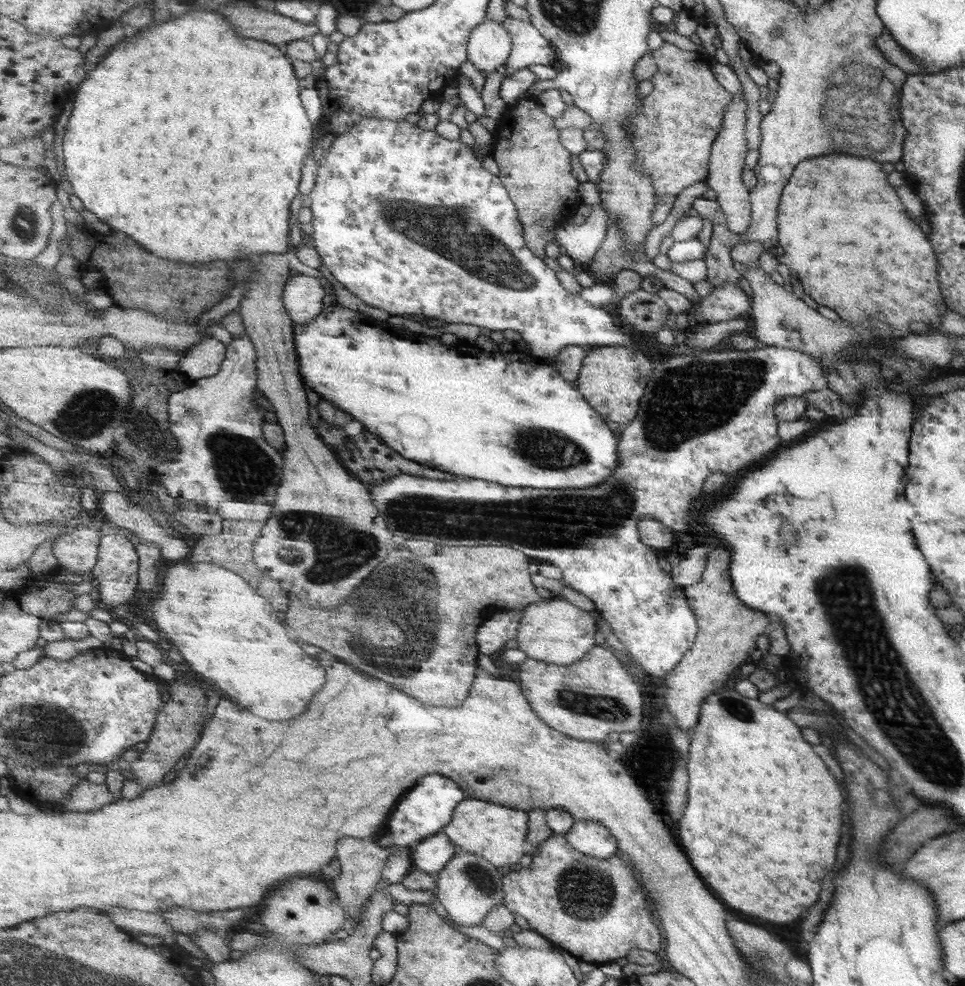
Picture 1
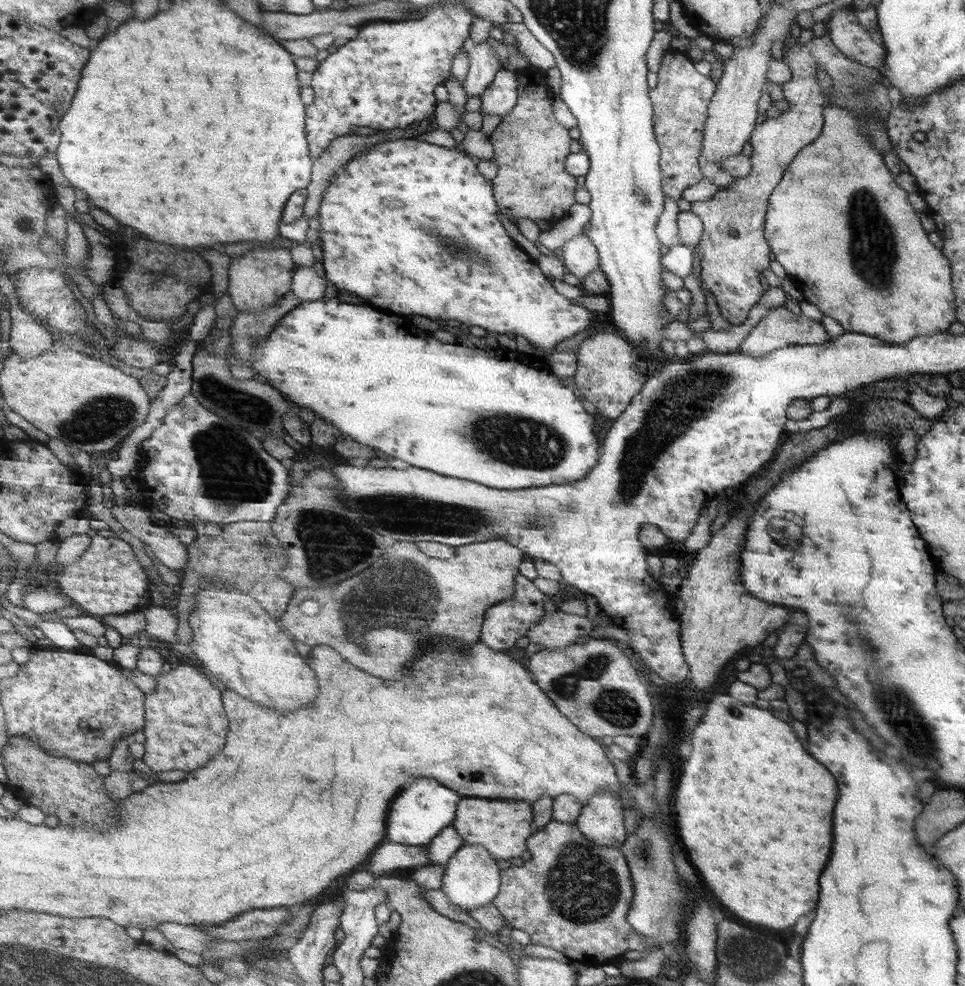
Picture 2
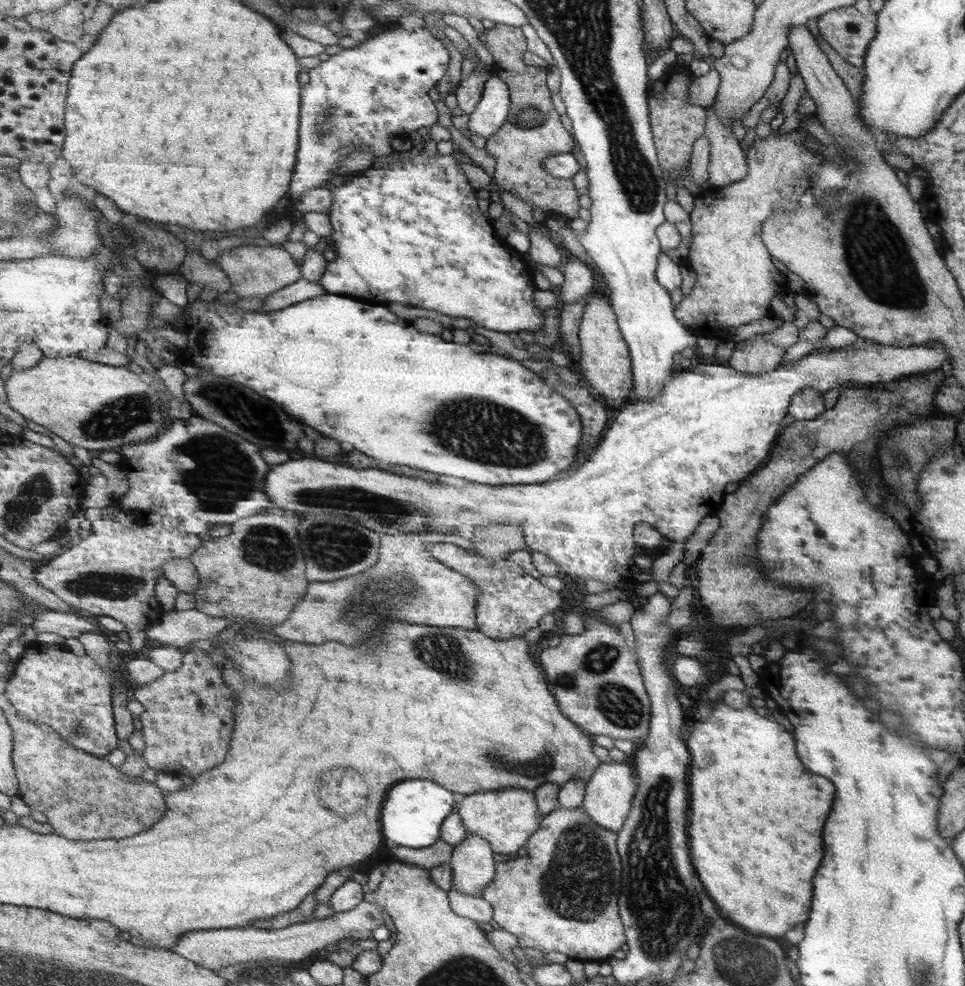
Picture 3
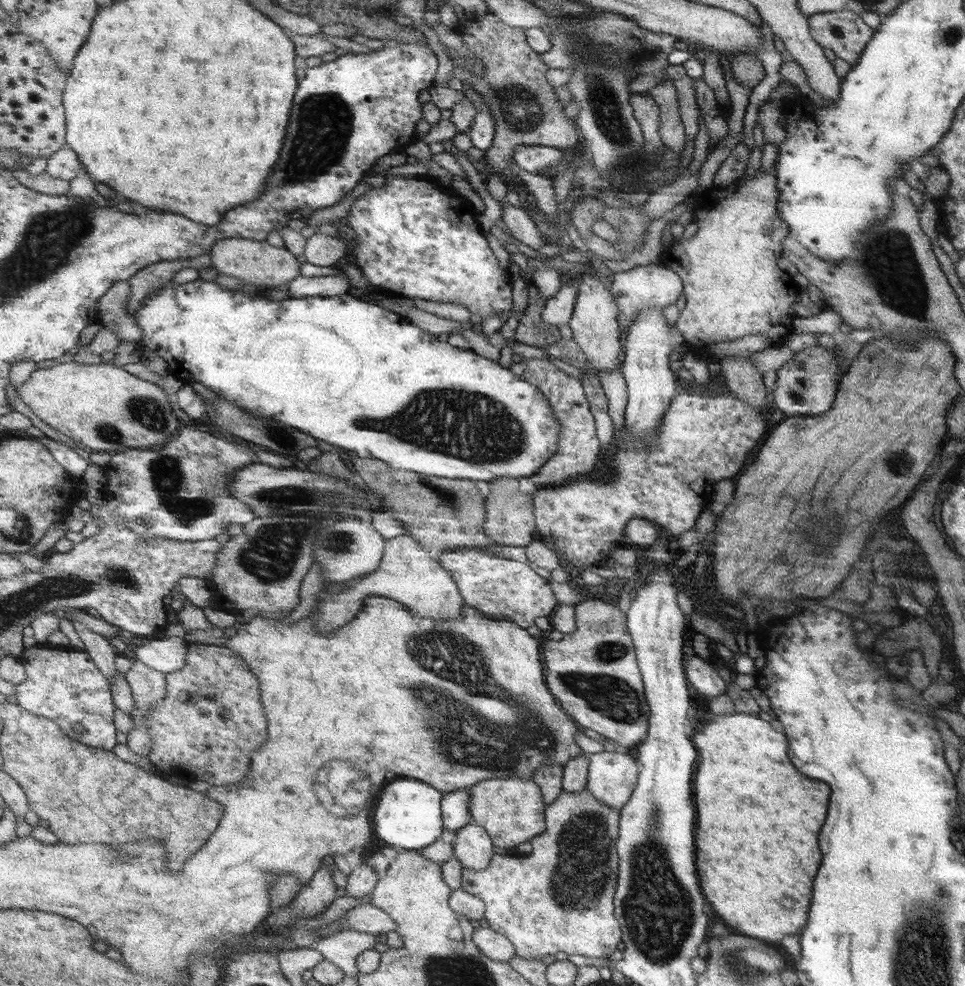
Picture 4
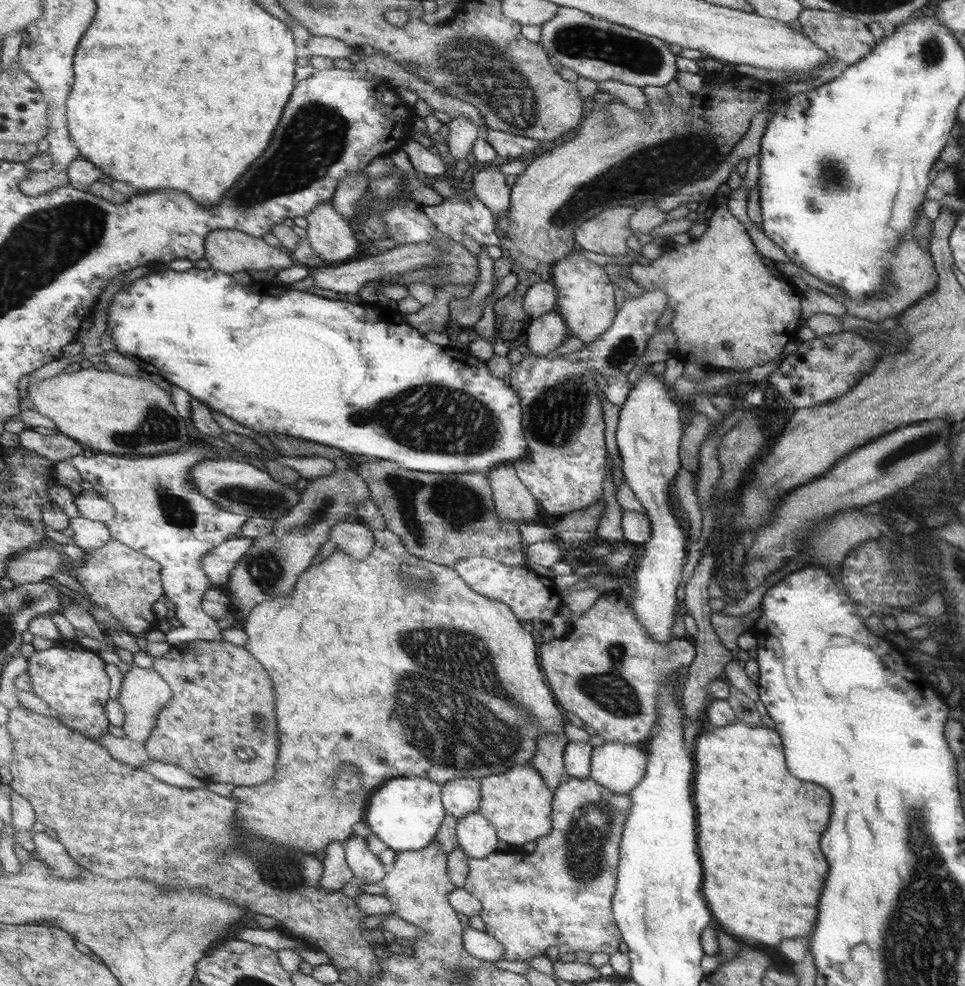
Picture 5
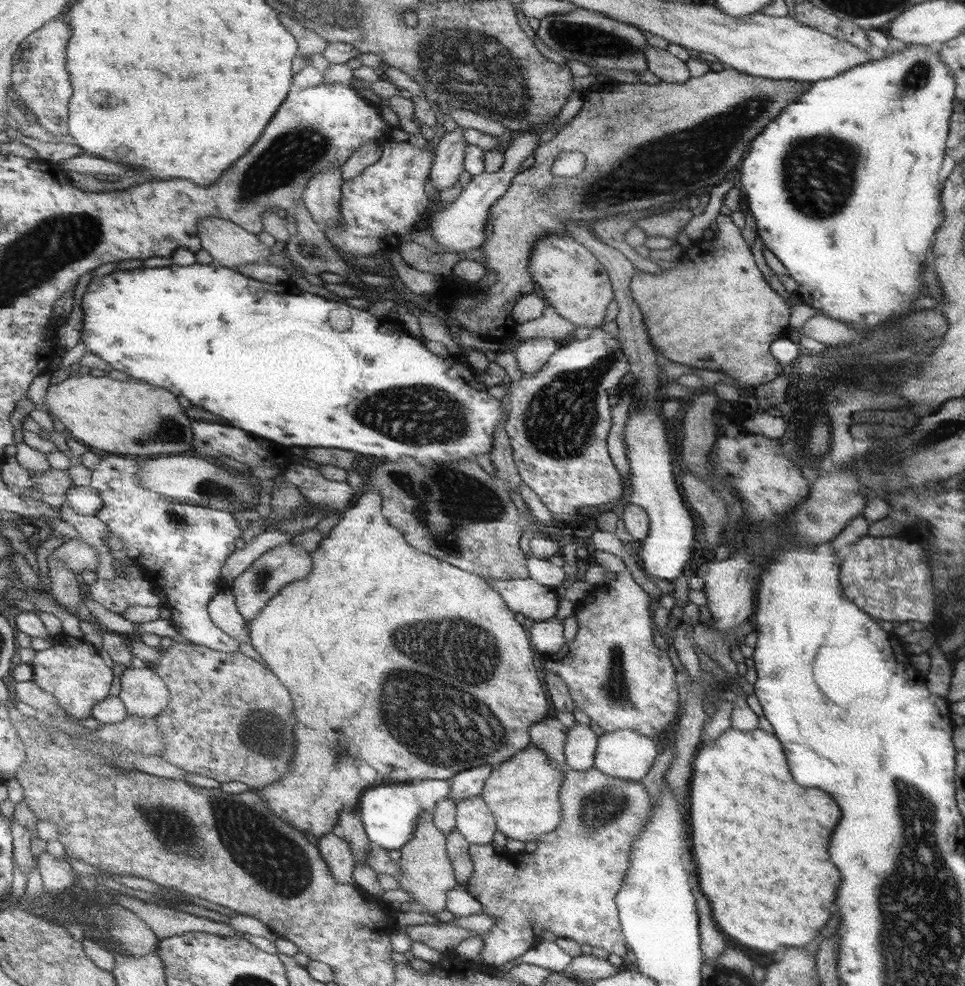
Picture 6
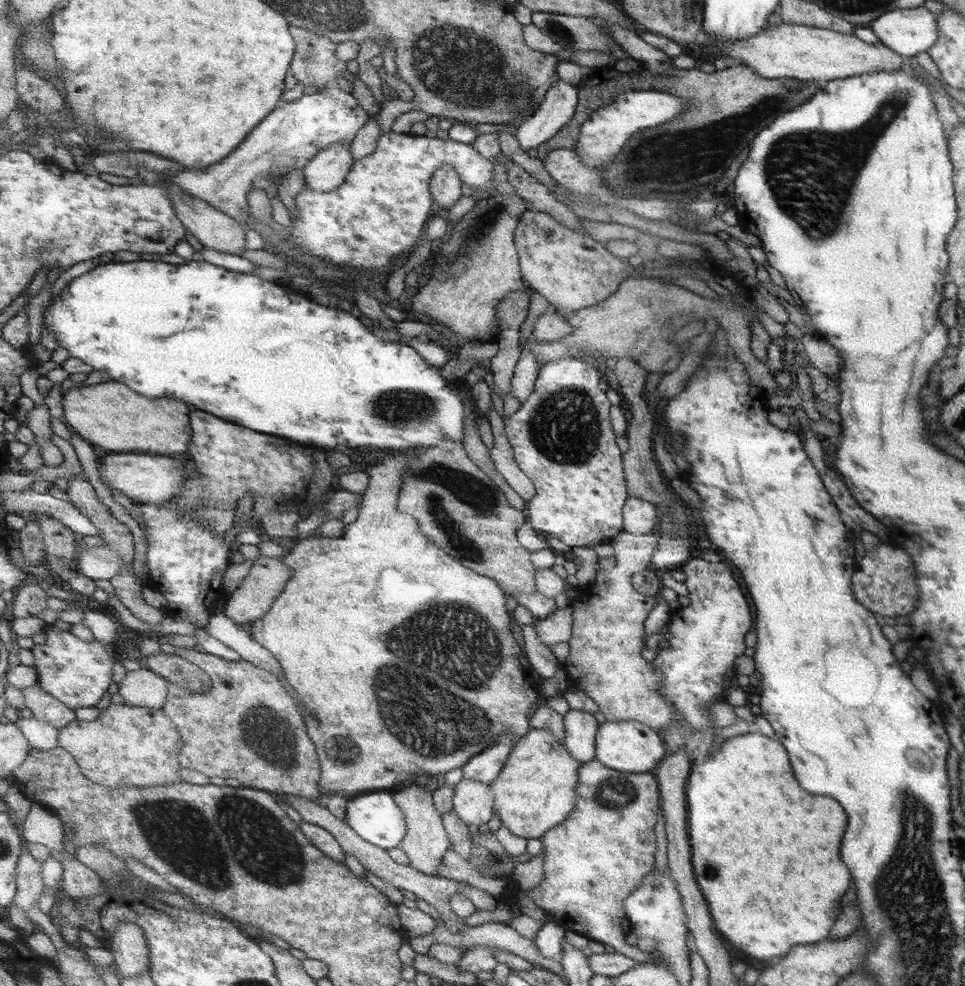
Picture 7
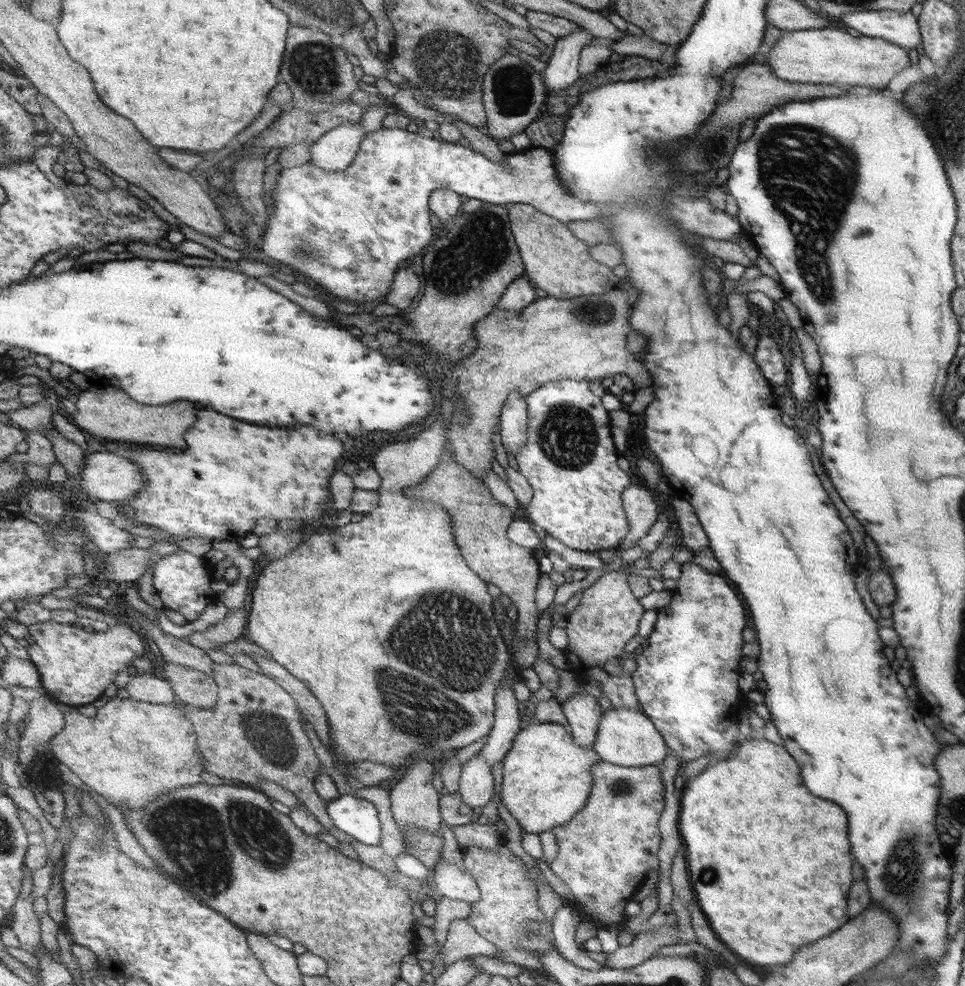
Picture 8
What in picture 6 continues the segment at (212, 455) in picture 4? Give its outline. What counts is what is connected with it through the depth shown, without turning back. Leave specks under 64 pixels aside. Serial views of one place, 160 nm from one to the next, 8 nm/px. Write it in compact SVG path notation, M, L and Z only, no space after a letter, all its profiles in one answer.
M110 455L103 460L100 460L98 464L93 465L90 468L90 471L93 472L93 478L91 478L91 488L96 488L101 494L101 499L105 506L101 508L98 517L106 522L110 526L110 530L119 534L119 536L126 542L126 551L130 558L135 559L138 563L142 564L152 572L151 579L155 583L155 587L161 590L166 595L166 607L172 612L171 621L175 626L175 629L179 633L178 637L184 637L191 643L197 645L206 646L207 648L212 648L213 650L218 650L219 652L239 652L239 641L229 637L222 628L219 628L212 619L212 616L209 612L209 605L213 600L213 597L216 594L219 594L219 582L223 582L222 570L224 570L225 564L228 563L229 557L237 550L237 540L243 536L243 531L239 528L235 516L231 512L225 512L225 509L214 509L214 508L205 508L199 504L191 505L181 505L169 497L164 495L159 495L153 490L147 490L142 486L142 482L138 480L138 472L140 470L141 458L131 458L130 456L117 456Z

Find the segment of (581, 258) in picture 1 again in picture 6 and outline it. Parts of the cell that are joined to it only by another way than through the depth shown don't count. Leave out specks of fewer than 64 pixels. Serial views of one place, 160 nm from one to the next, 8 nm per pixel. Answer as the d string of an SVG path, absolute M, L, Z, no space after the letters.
M550 338L523 340L513 352L523 375L537 375L549 356L559 348Z

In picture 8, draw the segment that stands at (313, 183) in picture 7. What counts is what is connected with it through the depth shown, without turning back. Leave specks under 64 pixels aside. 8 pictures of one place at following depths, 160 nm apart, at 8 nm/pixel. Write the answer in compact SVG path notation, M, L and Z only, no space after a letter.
M363 122L345 123L326 132L312 146L312 160L328 171L342 171L358 158L365 138Z

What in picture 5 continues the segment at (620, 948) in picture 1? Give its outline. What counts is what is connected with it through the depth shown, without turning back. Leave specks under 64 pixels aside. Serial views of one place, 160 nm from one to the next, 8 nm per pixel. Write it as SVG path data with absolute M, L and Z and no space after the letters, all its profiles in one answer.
M568 777L565 782L559 783L557 788L554 788L552 800L552 832L548 836L541 837L536 842L536 852L531 854L509 854L504 851L496 851L489 854L487 858L470 858L469 860L469 877L467 878L465 889L471 895L475 896L482 903L482 920L486 922L486 933L489 936L494 936L497 940L504 944L505 960L525 961L535 956L544 954L547 946L559 946L567 944L571 952L583 950L583 952L604 952L611 956L617 952L617 946L621 944L622 936L619 936L620 929L617 928L615 918L612 916L611 894L615 892L615 874L617 874L617 852L619 852L619 842L621 841L621 832L624 831L626 818L632 808L632 800L628 793L611 793L603 785L597 784L591 777L582 779Z

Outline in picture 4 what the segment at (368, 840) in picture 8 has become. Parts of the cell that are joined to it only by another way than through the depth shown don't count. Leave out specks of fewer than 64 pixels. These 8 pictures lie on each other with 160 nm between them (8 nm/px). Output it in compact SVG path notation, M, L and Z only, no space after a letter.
M397 780L385 788L373 813L375 835L389 846L421 851L437 843L444 835L442 800L444 792L420 780Z

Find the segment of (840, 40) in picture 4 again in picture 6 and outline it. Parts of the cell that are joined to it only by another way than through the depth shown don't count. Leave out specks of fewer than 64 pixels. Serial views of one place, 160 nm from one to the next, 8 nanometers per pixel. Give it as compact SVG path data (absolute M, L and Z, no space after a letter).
M809 1L794 5L793 14L791 14L793 20L799 21L800 24L807 25L809 28L827 33L830 37L849 41L862 51L871 51L871 45L867 42L860 26L840 20L835 14L816 8Z

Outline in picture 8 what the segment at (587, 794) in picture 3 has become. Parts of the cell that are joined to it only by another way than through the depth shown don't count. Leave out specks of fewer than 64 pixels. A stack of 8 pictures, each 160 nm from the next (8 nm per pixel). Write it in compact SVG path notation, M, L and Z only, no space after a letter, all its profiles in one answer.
M632 708L608 709L602 712L592 748L603 762L621 765L622 767L636 767L656 765L665 758L667 746L662 736L659 736L654 724L648 717Z

